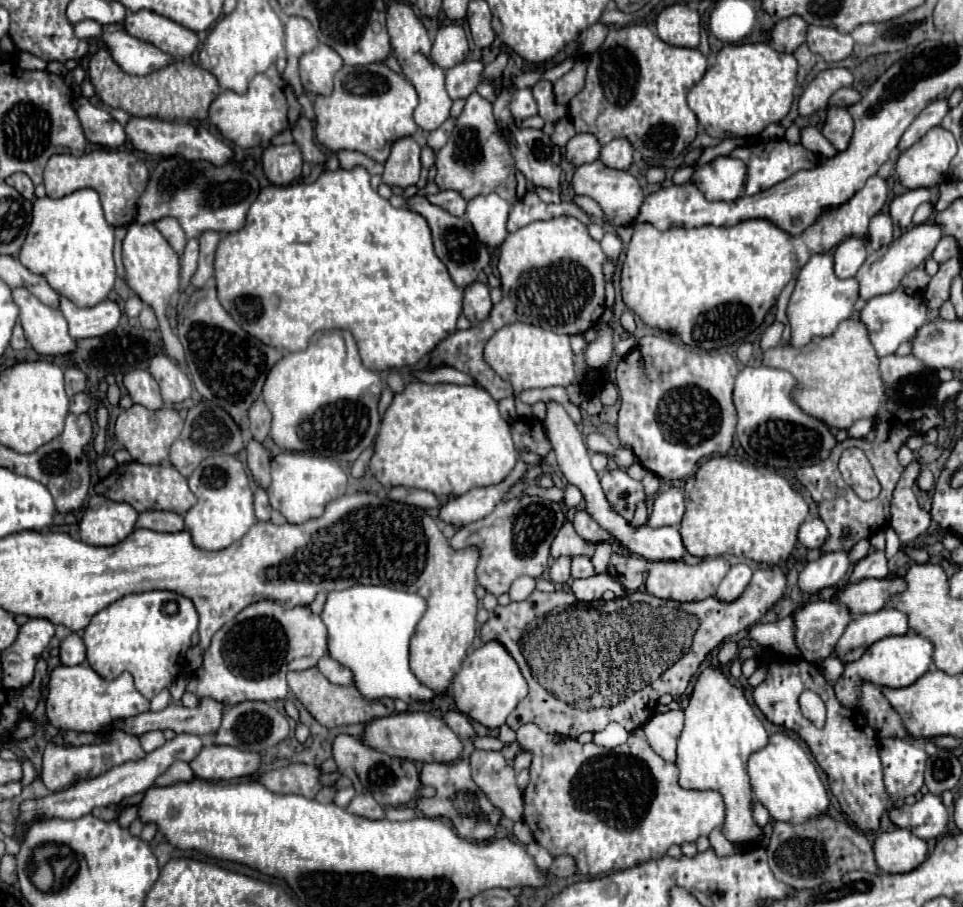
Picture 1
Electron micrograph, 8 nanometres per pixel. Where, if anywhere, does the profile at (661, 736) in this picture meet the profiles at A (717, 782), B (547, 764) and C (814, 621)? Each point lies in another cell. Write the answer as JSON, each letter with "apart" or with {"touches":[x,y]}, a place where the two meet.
{"A":{"touches":[680,736]},"B":{"touches":[656,752]},"C":"apart"}

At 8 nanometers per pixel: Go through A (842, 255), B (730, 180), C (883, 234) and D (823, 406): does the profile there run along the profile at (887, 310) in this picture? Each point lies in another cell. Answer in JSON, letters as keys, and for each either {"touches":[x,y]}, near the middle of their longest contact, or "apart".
{"A":"apart","B":"apart","C":"apart","D":{"touches":[868,335]}}

